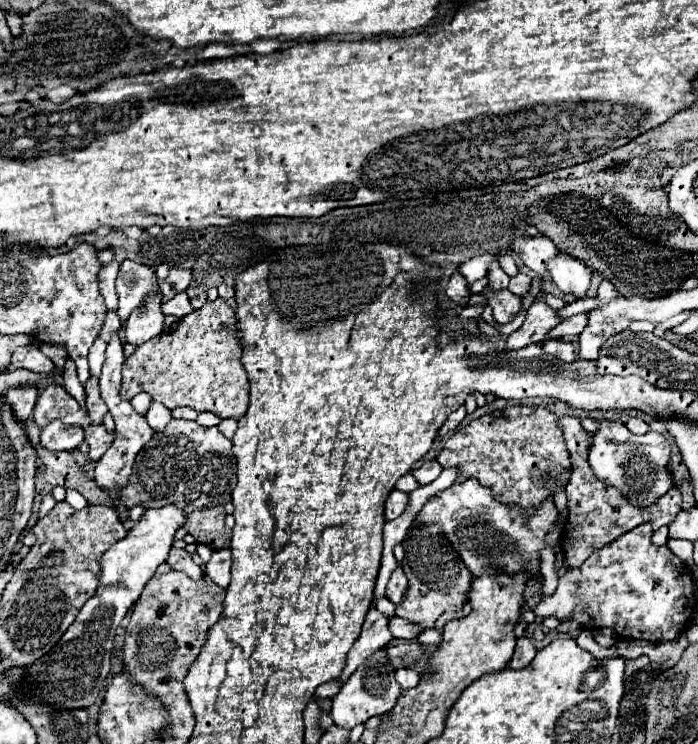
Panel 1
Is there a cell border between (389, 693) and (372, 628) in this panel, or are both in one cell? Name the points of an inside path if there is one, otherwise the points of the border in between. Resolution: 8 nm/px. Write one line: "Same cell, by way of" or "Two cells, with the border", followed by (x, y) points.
Two cells, with the border (343, 683), (349, 679), (359, 665), (365, 662), (365, 659), (369, 658), (369, 655), (373, 655), (375, 651), (380, 651)

